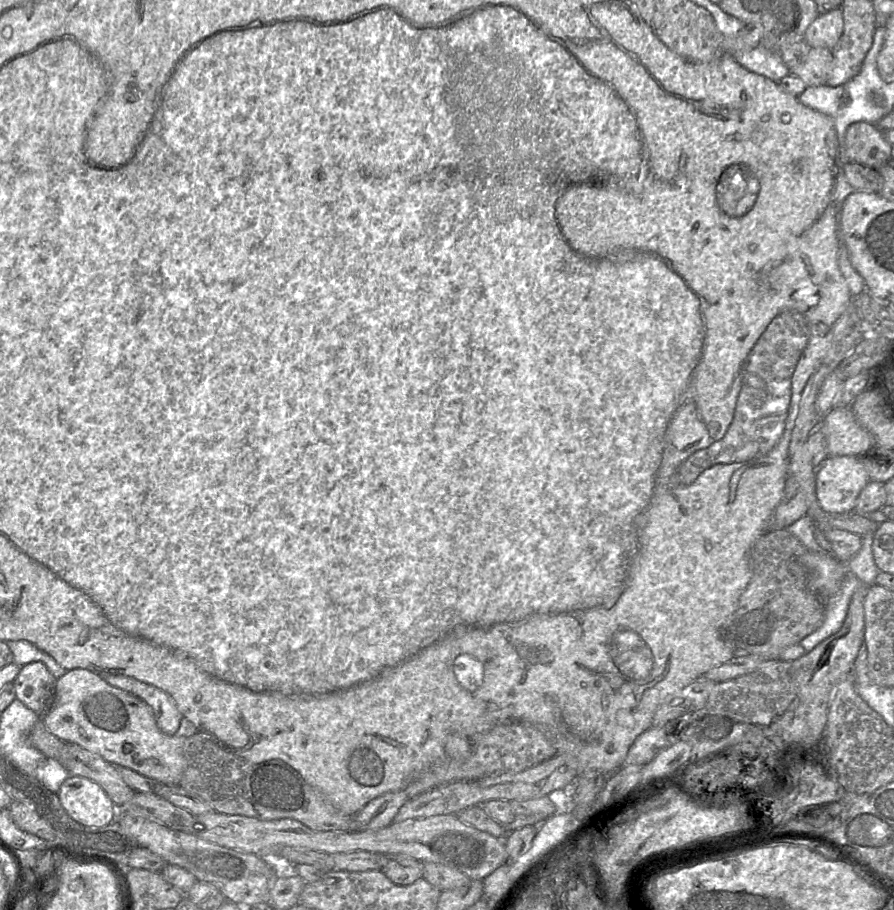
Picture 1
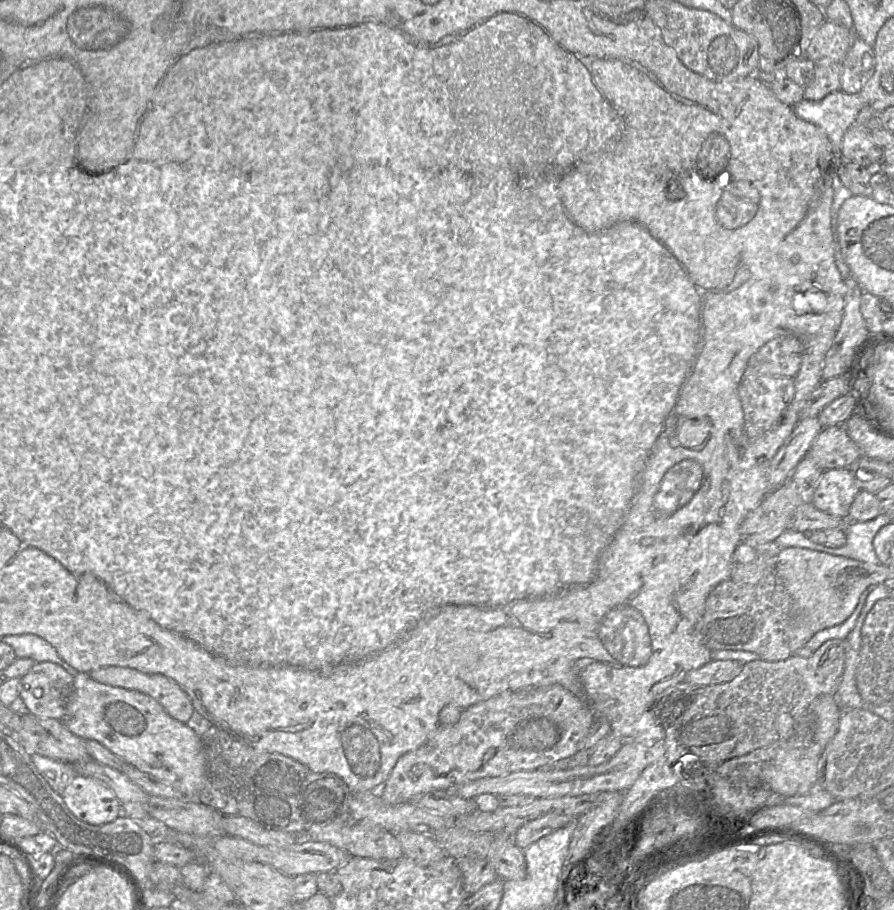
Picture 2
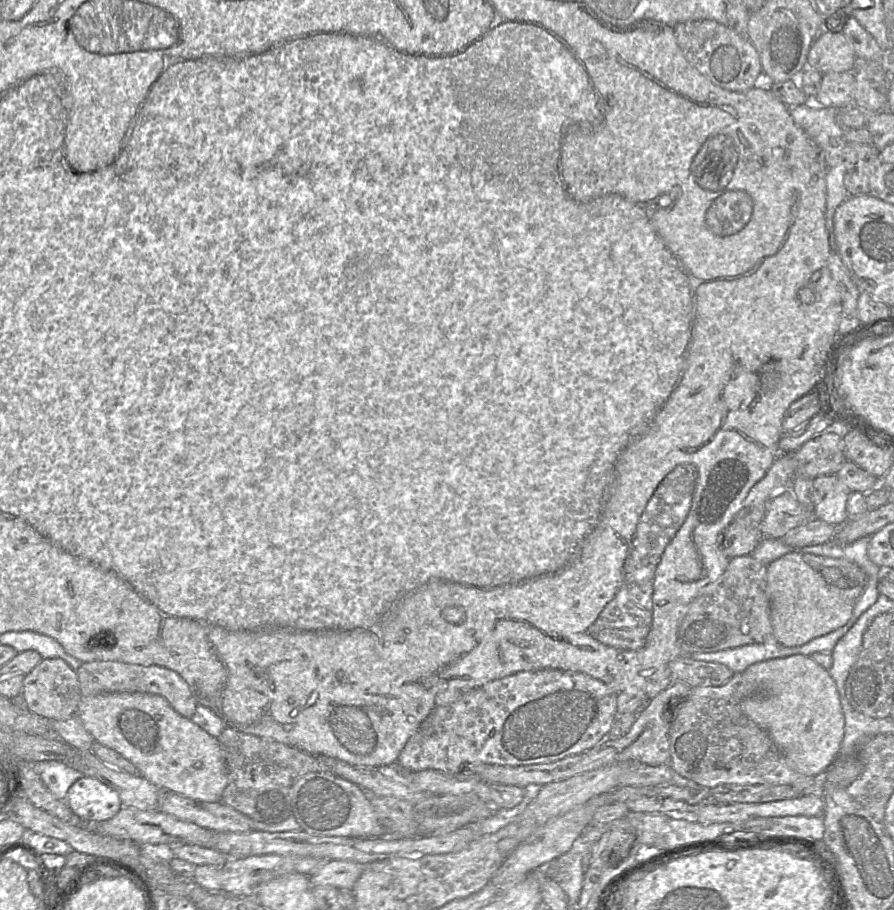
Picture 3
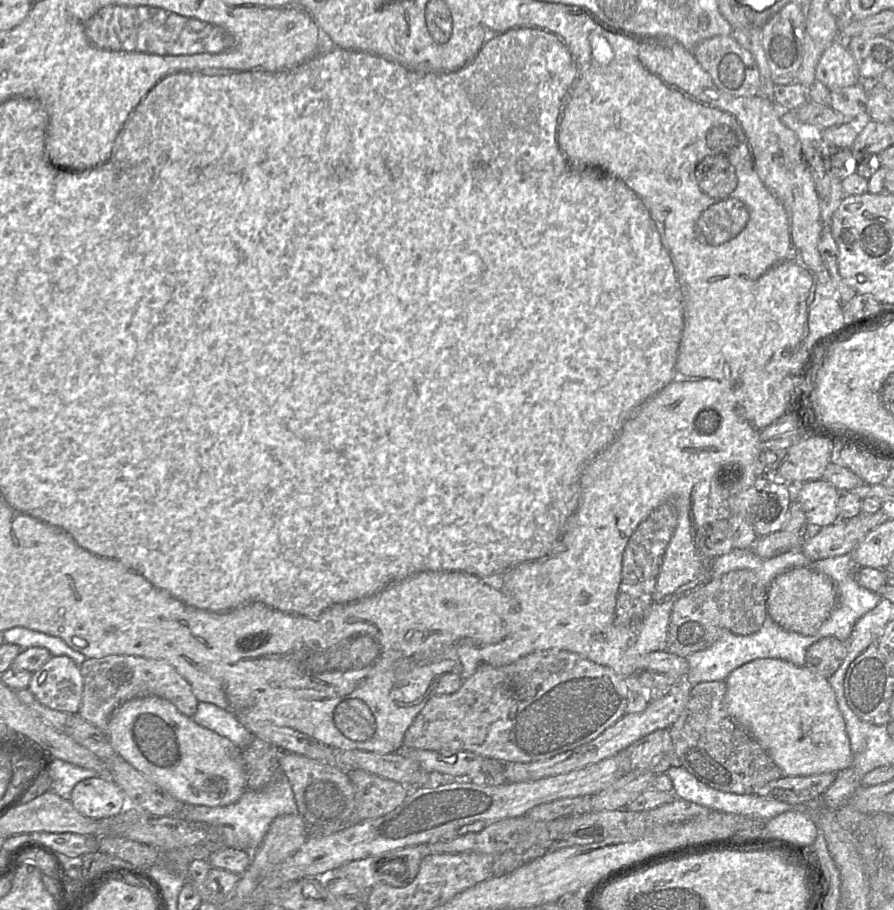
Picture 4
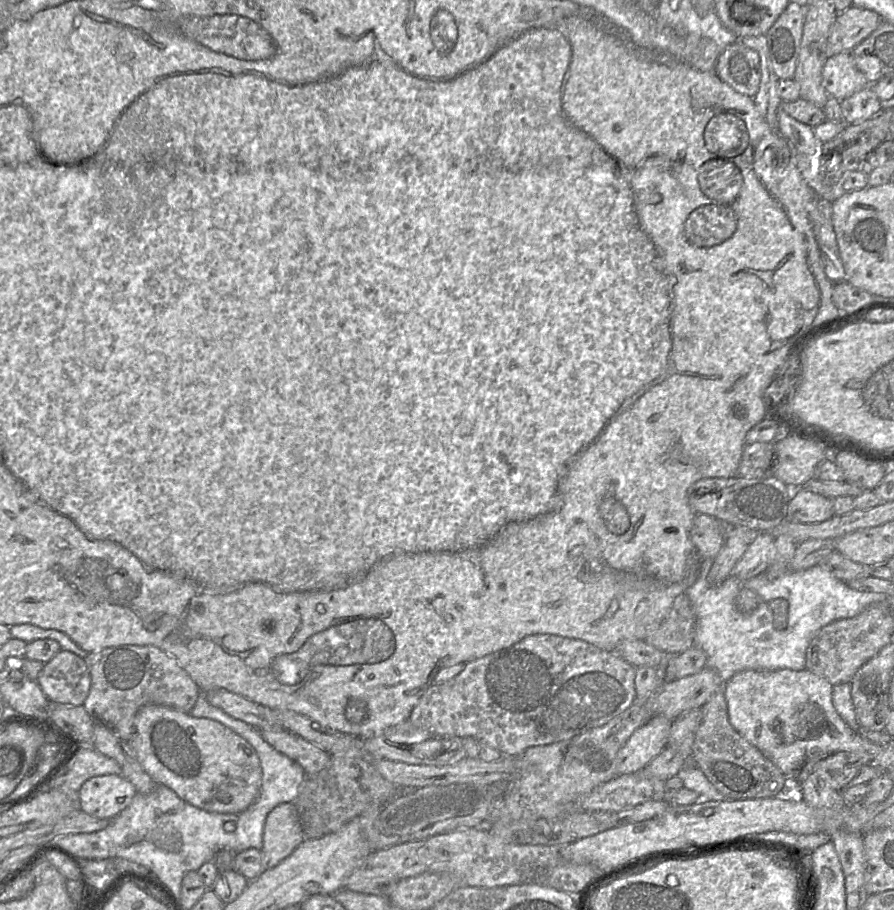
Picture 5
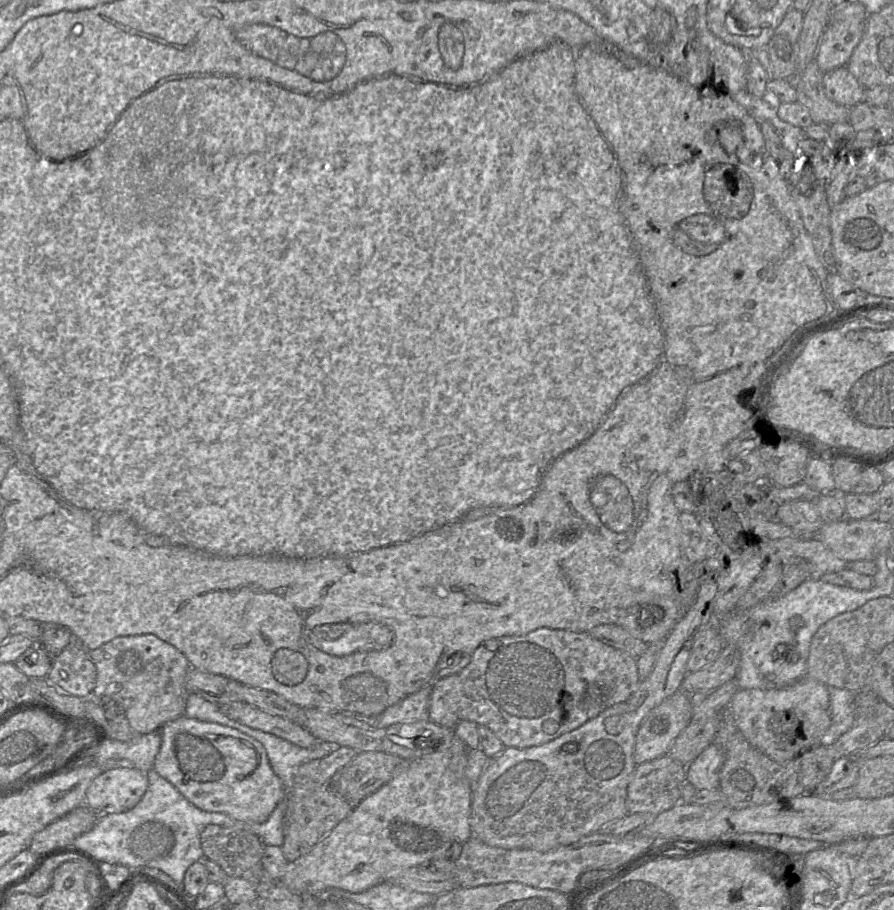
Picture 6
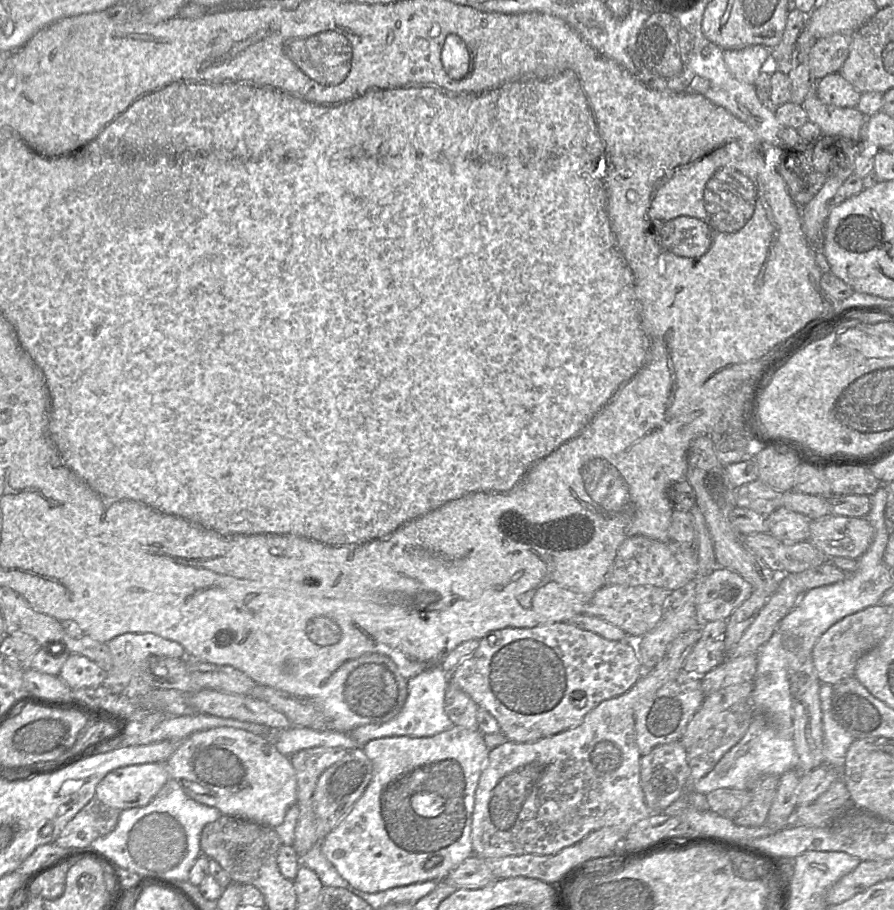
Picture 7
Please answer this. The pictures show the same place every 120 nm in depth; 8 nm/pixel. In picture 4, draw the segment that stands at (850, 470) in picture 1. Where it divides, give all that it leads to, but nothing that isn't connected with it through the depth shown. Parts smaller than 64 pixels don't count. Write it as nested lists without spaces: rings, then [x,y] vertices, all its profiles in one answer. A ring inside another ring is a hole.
[[[819,479],[792,486],[794,486],[794,499],[801,504],[810,527],[829,526],[840,519],[838,500],[841,492],[832,483]]]

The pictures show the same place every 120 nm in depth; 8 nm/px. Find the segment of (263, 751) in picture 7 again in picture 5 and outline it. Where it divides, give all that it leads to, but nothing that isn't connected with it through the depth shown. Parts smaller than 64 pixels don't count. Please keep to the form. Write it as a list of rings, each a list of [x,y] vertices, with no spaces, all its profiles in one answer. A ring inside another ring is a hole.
[[[146,705],[134,719],[135,733],[129,740],[136,758],[156,784],[167,786],[182,800],[208,812],[235,814],[245,811],[258,797],[262,783],[260,759],[253,746],[221,723],[195,718],[165,706]]]

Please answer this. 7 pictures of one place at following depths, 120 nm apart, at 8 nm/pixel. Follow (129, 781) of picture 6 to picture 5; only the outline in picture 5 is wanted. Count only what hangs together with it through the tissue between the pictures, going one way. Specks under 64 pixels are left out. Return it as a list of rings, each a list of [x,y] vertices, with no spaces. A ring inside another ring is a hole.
[[[121,775],[96,776],[82,785],[78,806],[90,816],[111,820],[131,804],[136,794],[135,786]]]

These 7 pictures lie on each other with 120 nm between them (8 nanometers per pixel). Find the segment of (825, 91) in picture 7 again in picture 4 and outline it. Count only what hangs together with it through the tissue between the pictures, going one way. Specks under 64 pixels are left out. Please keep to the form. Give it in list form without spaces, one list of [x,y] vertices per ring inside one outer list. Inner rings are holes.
[[[841,38],[834,40],[821,55],[815,69],[815,78],[830,91],[863,81],[853,55]]]

